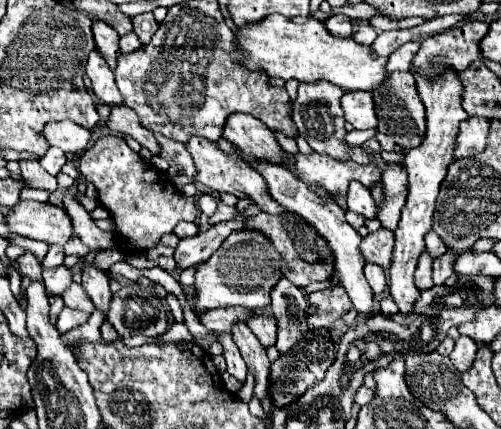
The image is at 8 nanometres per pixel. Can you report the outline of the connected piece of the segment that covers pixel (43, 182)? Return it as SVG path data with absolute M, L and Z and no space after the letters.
M20 160L20 170L22 170L22 178L32 186L32 188L44 188L48 192L56 190L56 178L50 176L38 160Z

